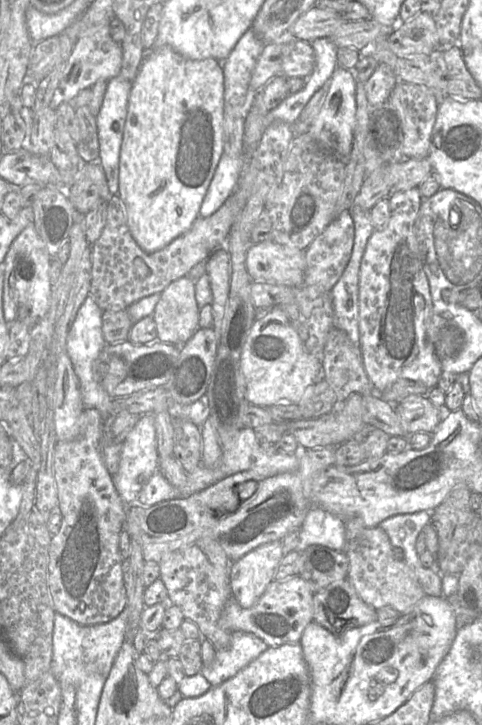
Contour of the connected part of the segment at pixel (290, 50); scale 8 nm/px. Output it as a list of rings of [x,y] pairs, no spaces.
[[[293,40],[286,44],[281,74],[286,78],[301,77],[307,79],[315,66],[315,51],[311,43]]]

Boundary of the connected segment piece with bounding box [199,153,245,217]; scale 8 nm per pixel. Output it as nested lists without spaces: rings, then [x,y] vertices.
[[[223,153],[199,209],[199,217],[215,213],[232,195],[245,171],[243,157]]]

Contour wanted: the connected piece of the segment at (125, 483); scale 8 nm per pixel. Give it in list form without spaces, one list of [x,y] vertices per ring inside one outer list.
[[[155,413],[140,415],[134,428],[122,444],[118,471],[112,476],[116,491],[124,504],[135,504],[144,485],[159,470],[160,458],[157,449]]]

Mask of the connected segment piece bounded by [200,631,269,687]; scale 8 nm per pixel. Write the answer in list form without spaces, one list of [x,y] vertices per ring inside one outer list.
[[[243,631],[232,632],[230,645],[225,649],[215,650],[213,662],[202,666],[200,673],[212,687],[218,686],[234,677],[267,648],[269,646],[254,634]]]

